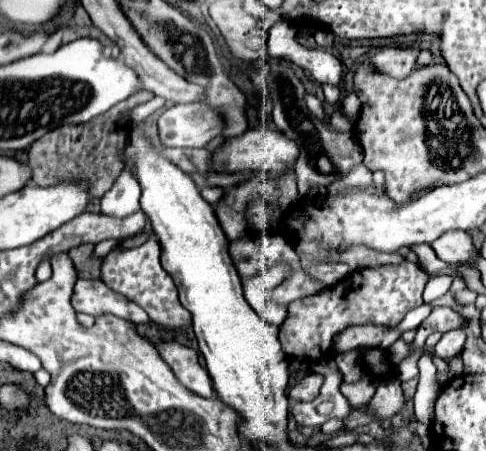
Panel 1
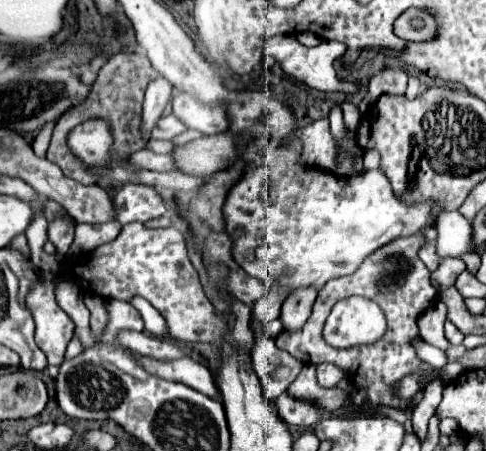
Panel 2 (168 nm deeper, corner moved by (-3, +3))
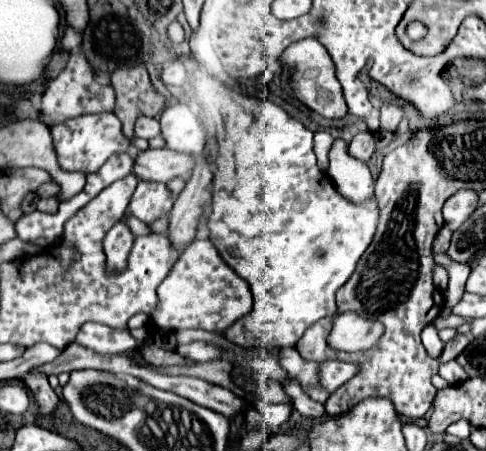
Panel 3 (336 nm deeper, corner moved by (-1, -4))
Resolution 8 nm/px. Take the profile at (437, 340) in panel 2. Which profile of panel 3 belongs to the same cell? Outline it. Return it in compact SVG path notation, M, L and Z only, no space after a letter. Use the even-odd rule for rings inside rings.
M435 324L425 326L423 332L421 332L421 338L423 338L423 346L427 348L427 352L429 352L433 358L439 358L441 352L443 352L443 346L445 346L445 344L443 344L441 338L437 336L437 328L435 328Z

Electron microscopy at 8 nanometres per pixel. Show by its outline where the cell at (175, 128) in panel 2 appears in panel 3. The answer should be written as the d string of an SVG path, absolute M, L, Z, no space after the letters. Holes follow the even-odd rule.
M141 116L141 118L137 120L137 124L135 124L135 134L137 134L139 138L151 140L151 138L155 138L155 136L161 134L161 126L159 126L159 122L157 122L155 118Z

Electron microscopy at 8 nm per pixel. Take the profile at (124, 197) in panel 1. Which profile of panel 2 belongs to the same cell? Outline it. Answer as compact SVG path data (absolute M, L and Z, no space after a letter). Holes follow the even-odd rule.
M157 77L149 83L145 91L145 103L143 103L143 125L147 135L151 133L153 123L163 115L165 105L171 101L171 93L173 93L173 87L163 77Z

